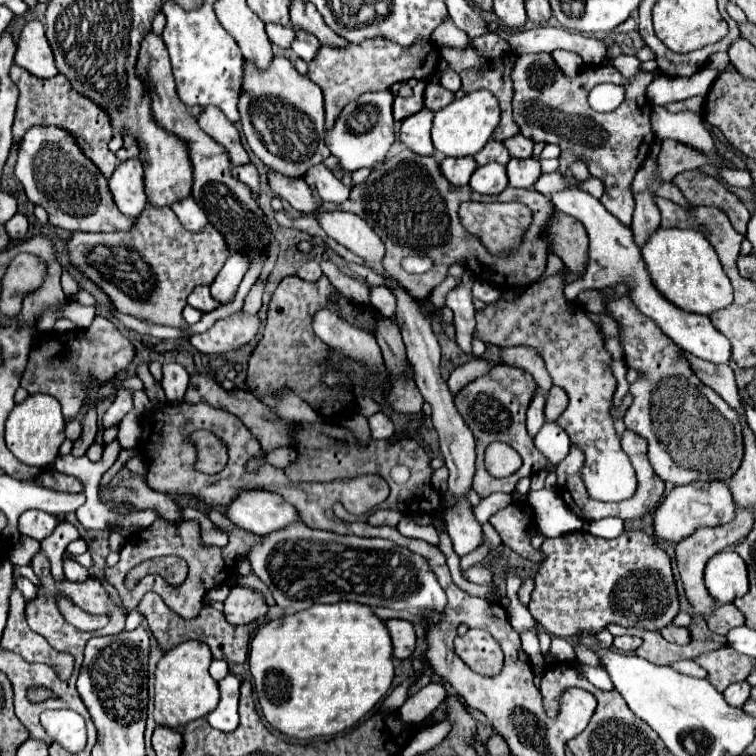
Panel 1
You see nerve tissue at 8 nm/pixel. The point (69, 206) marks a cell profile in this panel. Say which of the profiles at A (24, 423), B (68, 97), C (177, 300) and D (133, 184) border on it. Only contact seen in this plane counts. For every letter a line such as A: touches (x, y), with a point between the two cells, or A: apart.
A: apart
B: touches (72, 138)
C: touches (104, 231)
D: touches (115, 202)

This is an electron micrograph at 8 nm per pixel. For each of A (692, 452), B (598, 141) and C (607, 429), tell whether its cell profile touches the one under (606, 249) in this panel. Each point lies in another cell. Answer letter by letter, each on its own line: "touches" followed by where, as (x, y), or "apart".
A: touches (655, 323)
B: touches (613, 215)
C: touches (565, 294)

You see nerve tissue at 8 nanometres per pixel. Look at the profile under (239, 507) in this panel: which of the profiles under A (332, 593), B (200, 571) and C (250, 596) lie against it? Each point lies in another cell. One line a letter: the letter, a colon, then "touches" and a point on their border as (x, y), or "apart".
A: touches (282, 529)
B: touches (242, 527)
C: apart

